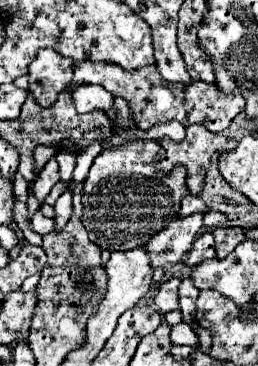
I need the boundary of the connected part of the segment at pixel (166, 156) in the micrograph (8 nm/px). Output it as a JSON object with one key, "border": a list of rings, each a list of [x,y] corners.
{"border":[[[190,125],[186,127],[186,139],[182,143],[176,143],[172,139],[160,139],[160,153],[156,155],[156,171],[162,171],[164,175],[170,173],[172,167],[176,165],[184,165],[186,171],[188,171],[188,177],[186,177],[186,185],[188,185],[188,191],[190,195],[196,195],[200,197],[202,193],[202,185],[204,185],[204,177],[206,177],[206,171],[210,167],[210,159],[214,153],[224,153],[224,151],[232,151],[236,149],[238,141],[232,139],[232,137],[226,137],[222,133],[210,133],[204,125]]]}

